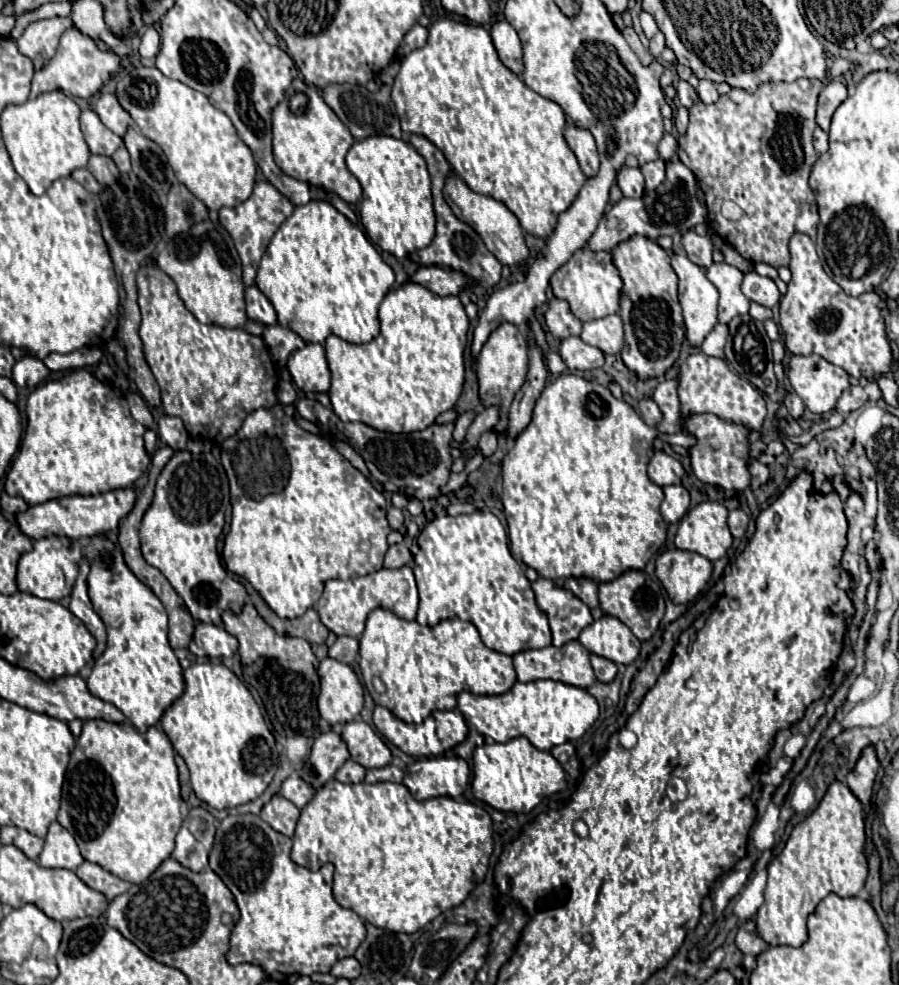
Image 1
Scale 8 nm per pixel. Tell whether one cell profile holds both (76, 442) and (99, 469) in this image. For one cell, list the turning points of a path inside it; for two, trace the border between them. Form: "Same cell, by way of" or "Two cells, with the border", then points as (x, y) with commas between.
Same cell, by way of (85, 459)

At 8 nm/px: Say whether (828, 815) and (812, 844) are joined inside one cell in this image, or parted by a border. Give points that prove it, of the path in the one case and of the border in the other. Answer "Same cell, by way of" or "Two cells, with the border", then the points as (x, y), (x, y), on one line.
Same cell, by way of (818, 828)

